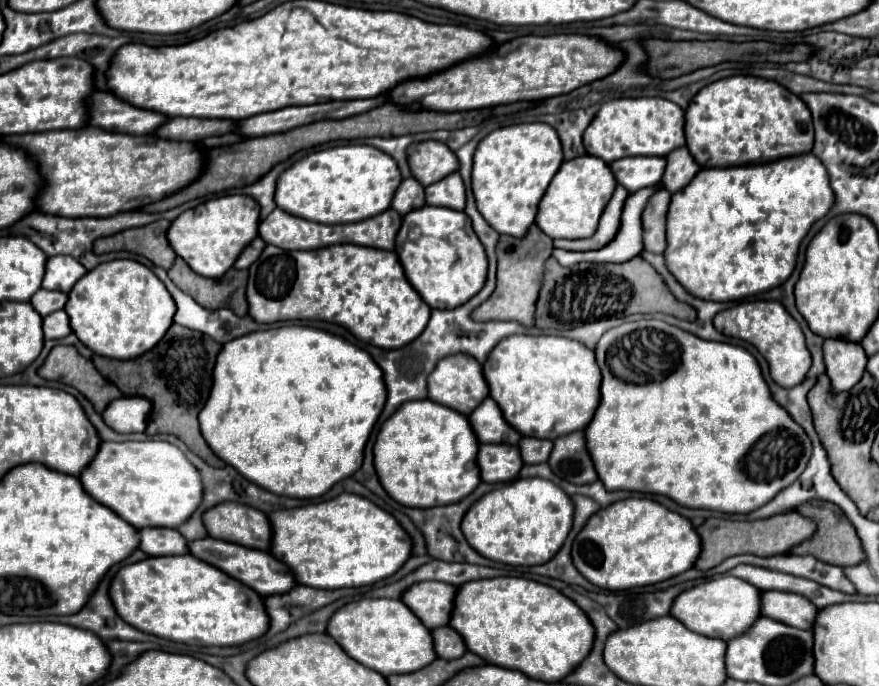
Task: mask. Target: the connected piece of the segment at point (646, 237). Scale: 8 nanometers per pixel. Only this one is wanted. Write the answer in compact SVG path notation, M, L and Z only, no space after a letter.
M660 188L654 192L642 212L642 244L644 250L662 254L666 248L666 212L670 204L670 192Z

